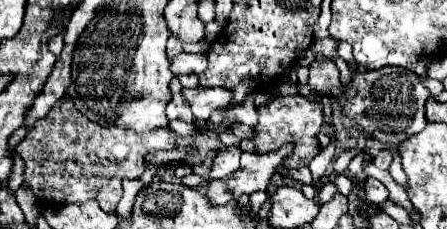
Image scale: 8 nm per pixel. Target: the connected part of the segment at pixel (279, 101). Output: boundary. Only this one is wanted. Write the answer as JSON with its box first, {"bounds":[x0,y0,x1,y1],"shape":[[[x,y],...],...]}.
{"bounds":[253,96,323,168],"shape":[[[277,96],[273,98],[271,104],[257,108],[259,112],[259,124],[255,126],[255,136],[253,142],[261,154],[277,150],[289,142],[295,144],[293,154],[283,162],[289,168],[301,168],[313,160],[313,156],[319,152],[319,142],[317,134],[323,124],[323,106],[321,102],[313,100],[309,102],[305,96]]]}

